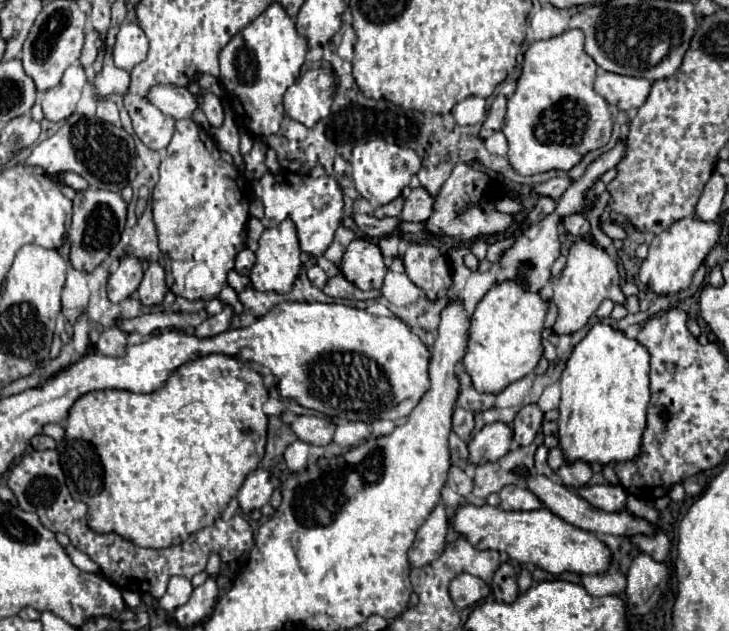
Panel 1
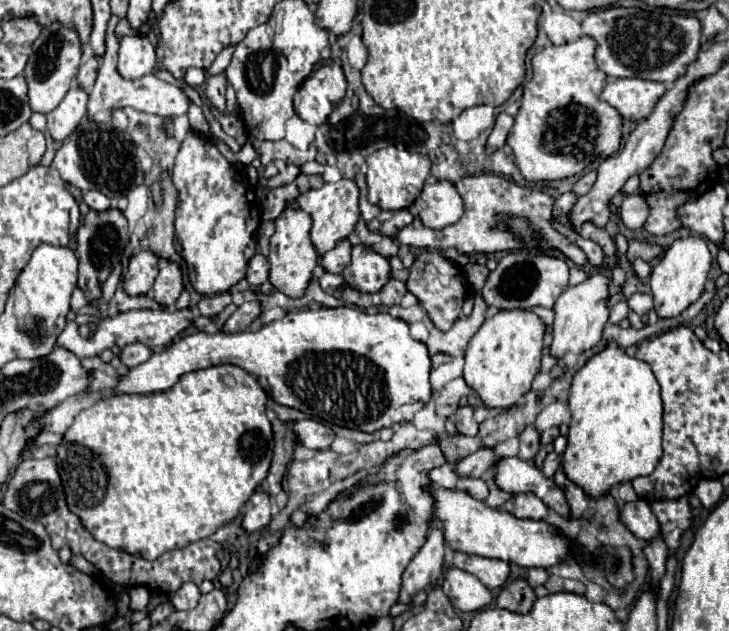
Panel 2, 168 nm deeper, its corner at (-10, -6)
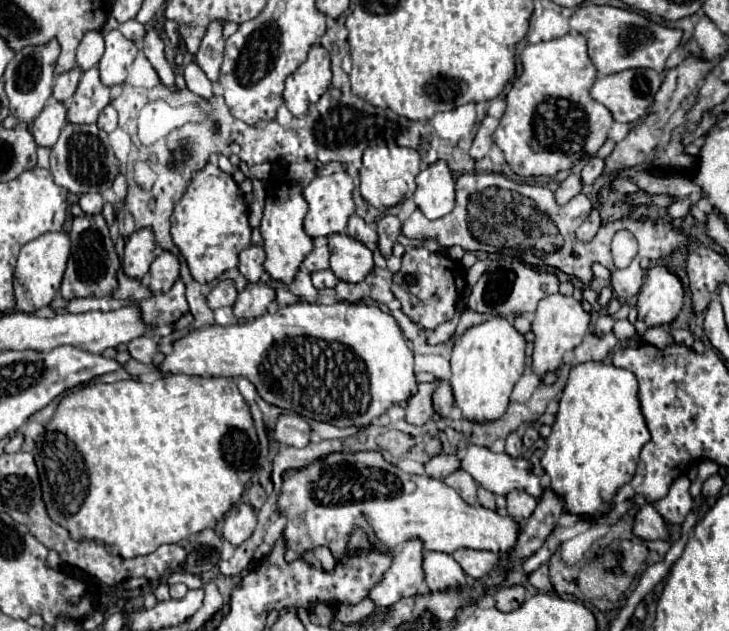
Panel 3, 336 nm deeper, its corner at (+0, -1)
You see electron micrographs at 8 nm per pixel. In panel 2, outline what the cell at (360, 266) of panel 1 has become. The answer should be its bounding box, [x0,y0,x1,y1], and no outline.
[342,244,390,292]

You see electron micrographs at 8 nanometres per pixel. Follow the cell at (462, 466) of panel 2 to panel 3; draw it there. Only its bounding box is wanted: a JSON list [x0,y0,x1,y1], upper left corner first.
[426,455,458,479]

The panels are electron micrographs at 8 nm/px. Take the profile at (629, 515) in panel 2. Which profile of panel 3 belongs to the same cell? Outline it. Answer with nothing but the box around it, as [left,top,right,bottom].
[632,503,668,541]

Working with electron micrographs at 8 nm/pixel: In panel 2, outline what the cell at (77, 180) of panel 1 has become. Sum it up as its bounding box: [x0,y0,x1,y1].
[84,190,110,212]

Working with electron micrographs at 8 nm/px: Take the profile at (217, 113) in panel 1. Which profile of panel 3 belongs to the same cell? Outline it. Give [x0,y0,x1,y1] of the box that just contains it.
[196,23,224,83]

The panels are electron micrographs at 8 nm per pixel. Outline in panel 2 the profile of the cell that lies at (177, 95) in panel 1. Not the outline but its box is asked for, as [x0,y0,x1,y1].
[88,16,188,122]

